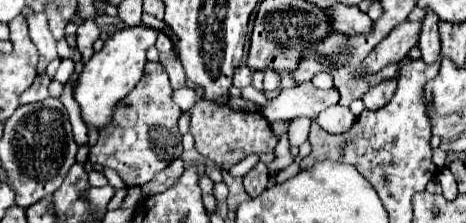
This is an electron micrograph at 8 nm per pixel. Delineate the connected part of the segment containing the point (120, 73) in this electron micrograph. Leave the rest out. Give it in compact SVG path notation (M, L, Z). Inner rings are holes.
M132 26L116 30L106 42L100 52L94 52L90 62L84 66L78 86L74 90L74 100L82 108L82 118L86 126L104 128L112 120L112 108L122 100L144 74L146 52L156 44L156 30L148 26Z

